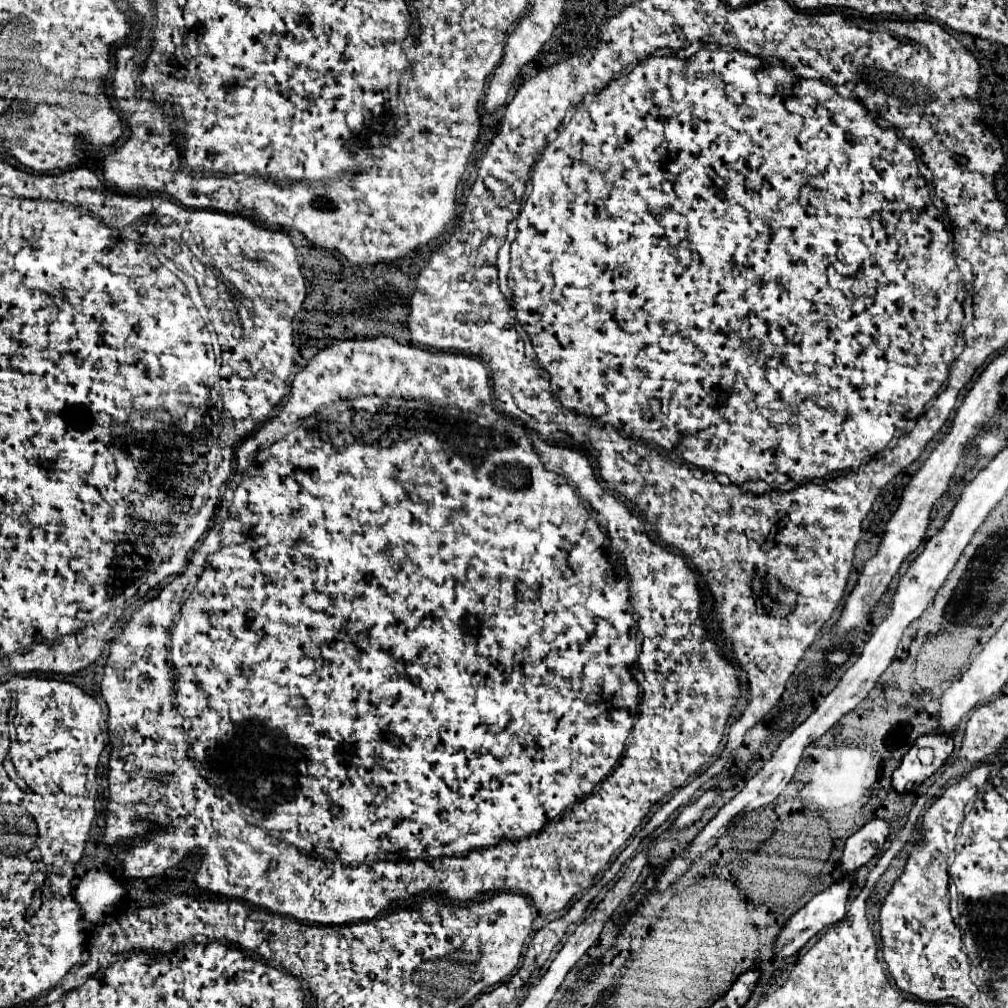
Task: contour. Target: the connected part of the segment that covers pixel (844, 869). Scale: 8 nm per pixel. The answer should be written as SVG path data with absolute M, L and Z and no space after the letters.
M872 820L866 826L862 826L856 834L852 834L846 840L846 848L840 860L840 872L844 876L854 874L860 866L866 866L870 858L874 858L886 842L888 836L888 824L884 820Z

